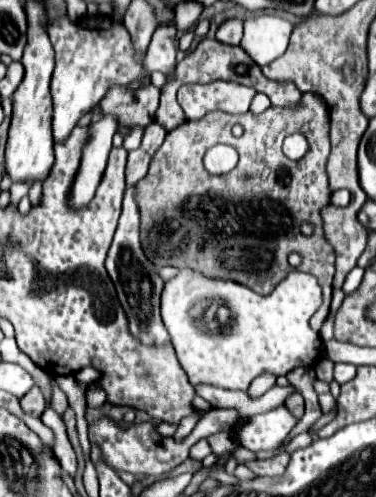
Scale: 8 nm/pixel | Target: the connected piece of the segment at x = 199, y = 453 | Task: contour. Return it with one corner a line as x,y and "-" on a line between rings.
203,438
203,440
199,440
197,444
191,446
191,458
195,458
195,460
203,460
203,458
209,456
211,452
213,452
213,450
211,450
207,438

